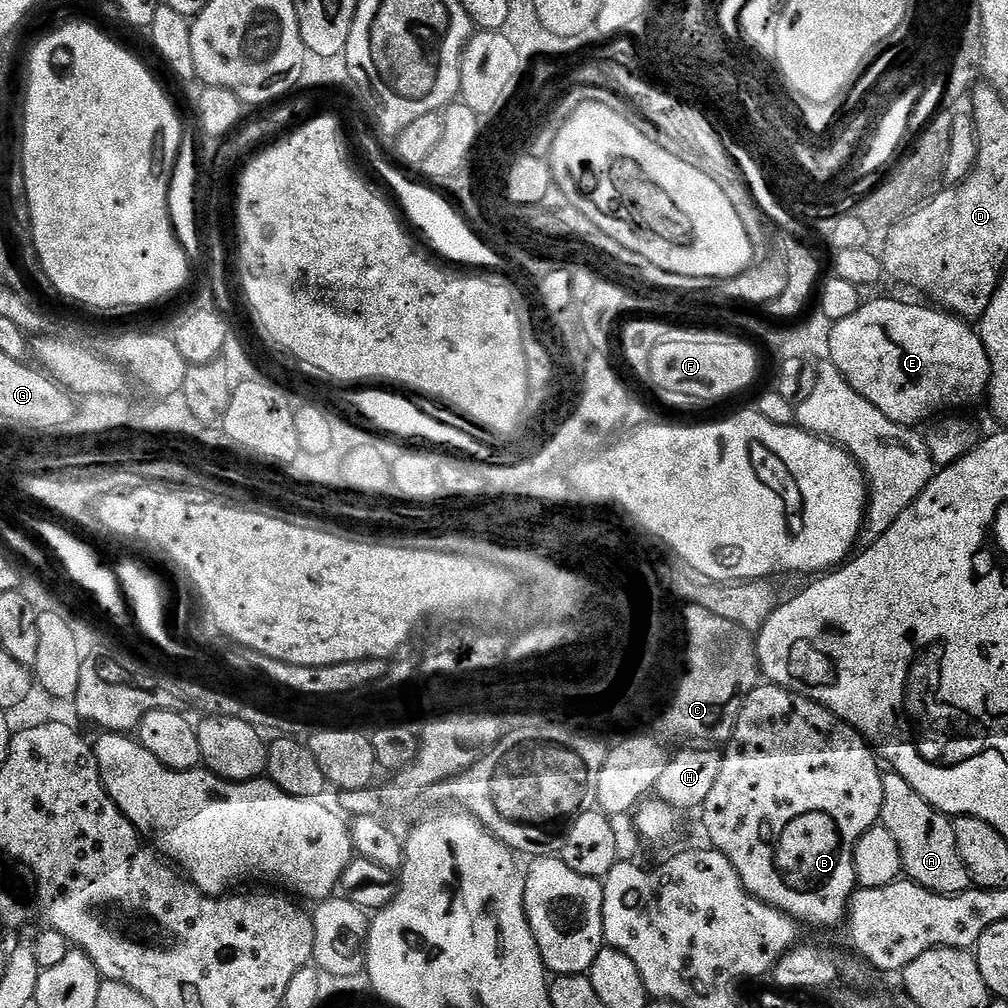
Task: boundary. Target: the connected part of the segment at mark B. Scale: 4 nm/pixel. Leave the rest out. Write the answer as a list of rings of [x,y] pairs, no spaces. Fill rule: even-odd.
[[[764,682],[740,705],[738,722],[722,753],[718,778],[698,812],[704,819],[707,843],[730,858],[750,895],[785,912],[797,925],[841,927],[852,893],[858,888],[854,874],[856,843],[866,830],[880,824],[882,814],[884,776],[875,751],[829,708]]]

